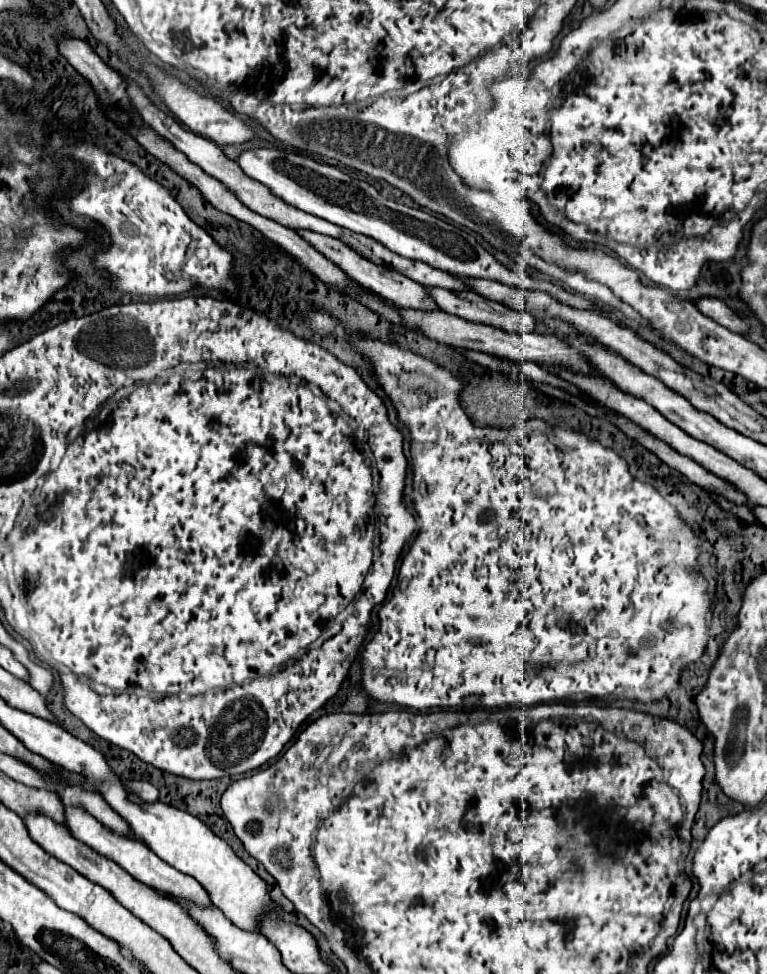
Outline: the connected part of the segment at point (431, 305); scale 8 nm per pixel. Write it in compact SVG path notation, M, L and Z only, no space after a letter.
M298 231L298 235L302 235L302 239L306 239L306 241L310 241L316 251L322 251L322 255L326 255L326 257L328 257L330 261L334 261L338 267L342 267L342 271L346 271L356 283L360 283L362 287L372 289L374 293L378 293L380 297L388 299L390 303L396 303L398 307L404 307L404 309L438 311L438 305L436 305L436 301L428 295L426 287L422 287L420 283L408 279L406 275L402 275L402 273L398 273L398 271L394 271L394 269L388 269L388 267L370 263L368 259L362 259L360 255L354 255L354 251L350 251L350 247L346 247L342 241L332 239L332 237L328 237L328 235L318 235L318 233L312 233L312 231Z

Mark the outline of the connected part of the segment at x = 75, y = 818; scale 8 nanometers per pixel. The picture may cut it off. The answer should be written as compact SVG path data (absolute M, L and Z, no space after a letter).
M66 807L66 819L68 819L72 835L78 841L86 843L88 847L98 851L100 855L106 855L108 859L114 859L134 879L138 879L138 881L142 881L146 885L152 885L158 891L166 891L166 893L172 893L176 897L184 897L184 899L196 901L198 905L204 905L204 907L210 905L210 895L206 893L206 889L194 877L190 877L186 873L180 873L174 867L170 867L166 861L158 859L158 855L154 855L154 851L150 851L144 843L132 841L132 839L126 839L126 837L118 837L118 835L106 831L106 827L102 827L98 821L94 821L92 815L86 815L86 811L82 811L80 807L72 807L72 809Z

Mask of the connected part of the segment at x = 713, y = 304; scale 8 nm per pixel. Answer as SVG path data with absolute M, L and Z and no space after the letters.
M700 297L694 301L696 309L702 311L706 317L714 319L716 323L728 327L730 331L734 333L746 333L748 331L748 325L732 311L728 309L720 299L714 299L714 297Z

